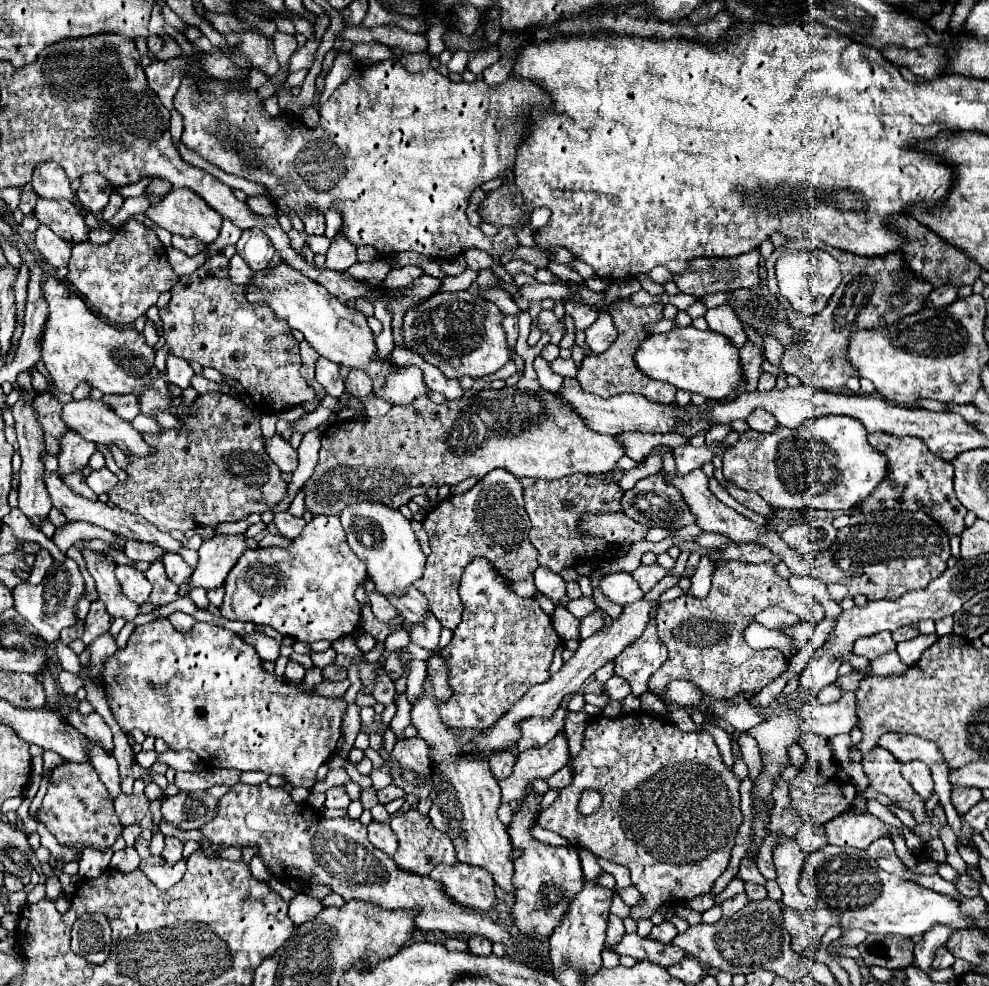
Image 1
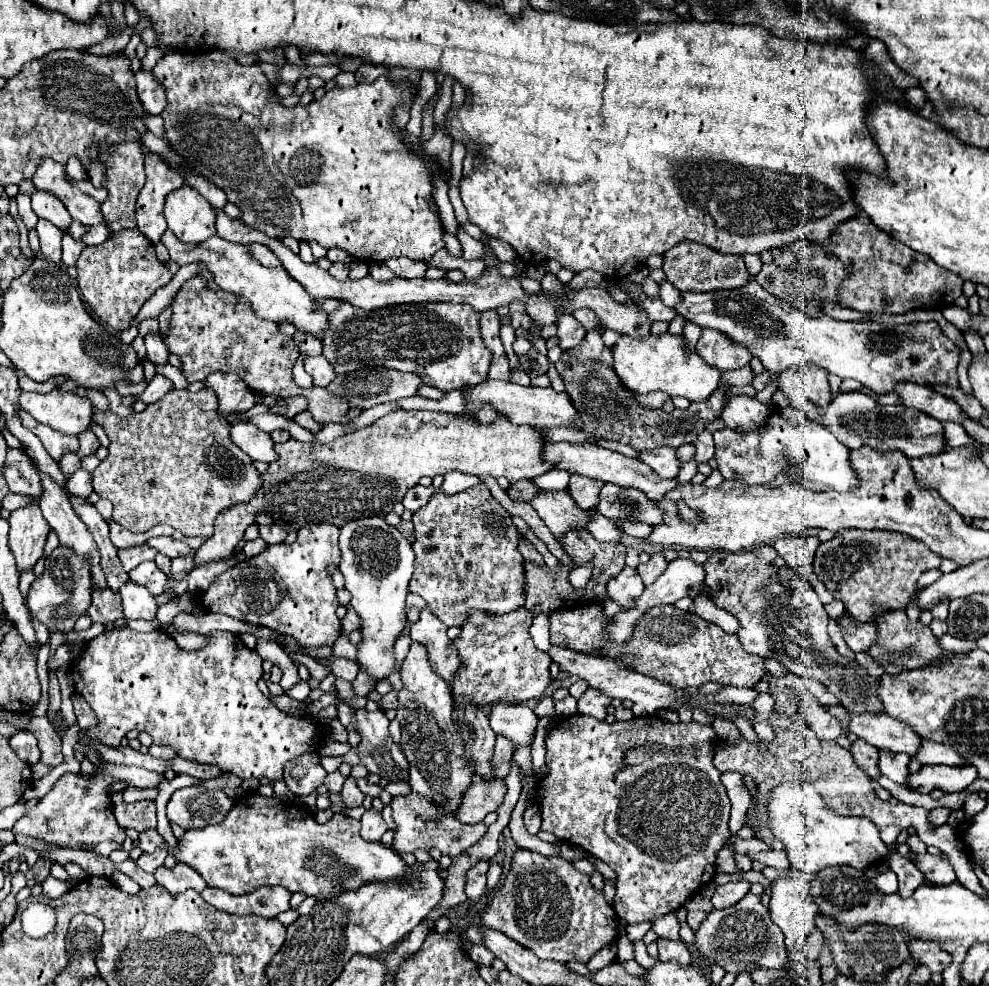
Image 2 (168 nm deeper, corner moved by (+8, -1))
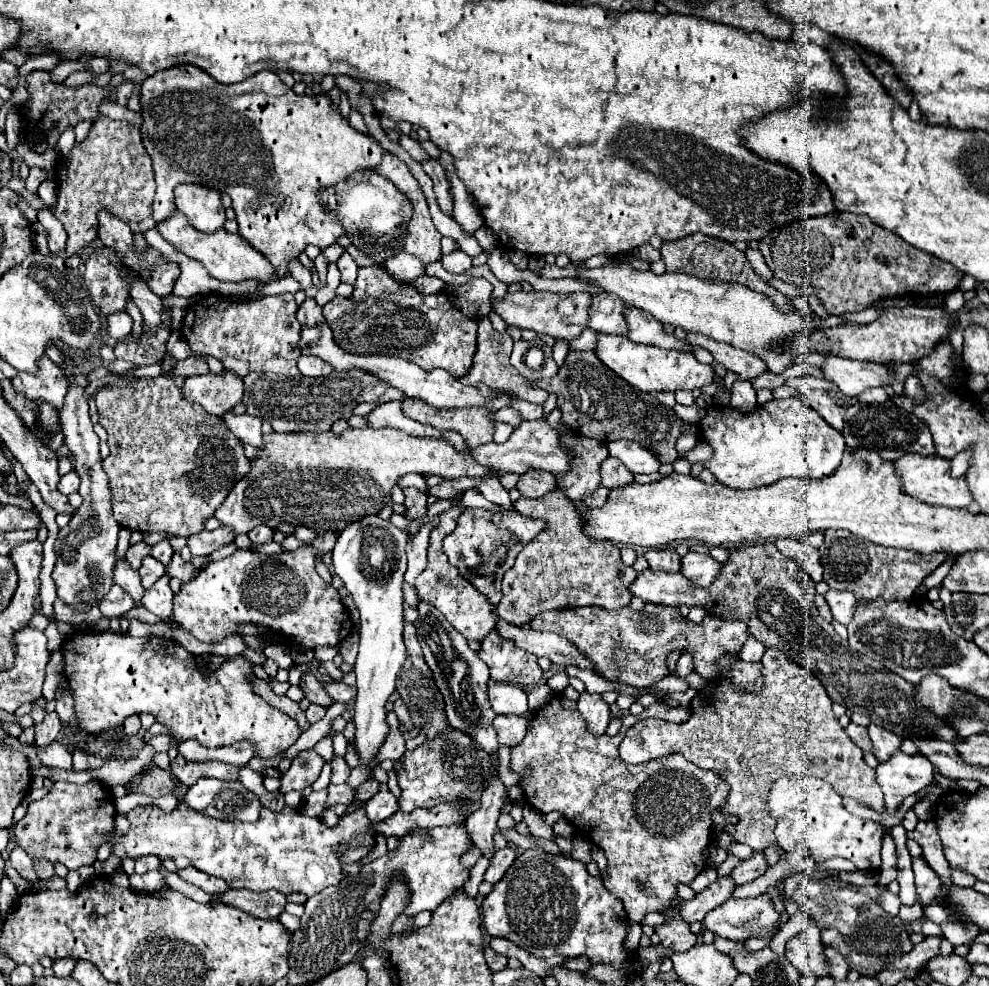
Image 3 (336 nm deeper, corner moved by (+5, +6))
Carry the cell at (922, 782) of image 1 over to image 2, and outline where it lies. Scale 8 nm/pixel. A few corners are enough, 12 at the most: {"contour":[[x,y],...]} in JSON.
{"contour":[[880,751],[878,767],[894,783],[908,779],[908,753]]}

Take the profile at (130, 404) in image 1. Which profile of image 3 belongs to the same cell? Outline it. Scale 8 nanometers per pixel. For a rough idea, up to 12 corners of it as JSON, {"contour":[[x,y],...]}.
{"contour":[[187,358],[177,362],[177,376],[193,376],[209,372],[201,358]]}

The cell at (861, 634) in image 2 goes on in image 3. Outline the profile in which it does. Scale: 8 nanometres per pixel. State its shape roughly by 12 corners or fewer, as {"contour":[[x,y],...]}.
{"contour":[[829,588],[825,594],[833,618],[851,622],[855,594]]}

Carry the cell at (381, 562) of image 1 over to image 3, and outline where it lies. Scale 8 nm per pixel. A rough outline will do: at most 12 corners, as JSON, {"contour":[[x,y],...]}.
{"contour":[[343,530],[335,574],[361,614],[355,750],[369,780],[405,660],[407,534]]}

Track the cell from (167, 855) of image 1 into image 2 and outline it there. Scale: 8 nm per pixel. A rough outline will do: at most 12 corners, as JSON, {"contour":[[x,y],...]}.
{"contour":[[166,851],[142,853],[136,861],[140,869],[154,873],[164,865]]}

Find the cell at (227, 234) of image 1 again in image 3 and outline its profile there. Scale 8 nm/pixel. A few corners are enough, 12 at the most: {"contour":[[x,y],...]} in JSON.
{"contour":[[127,312],[107,316],[107,332],[113,338],[123,338],[131,332]]}

